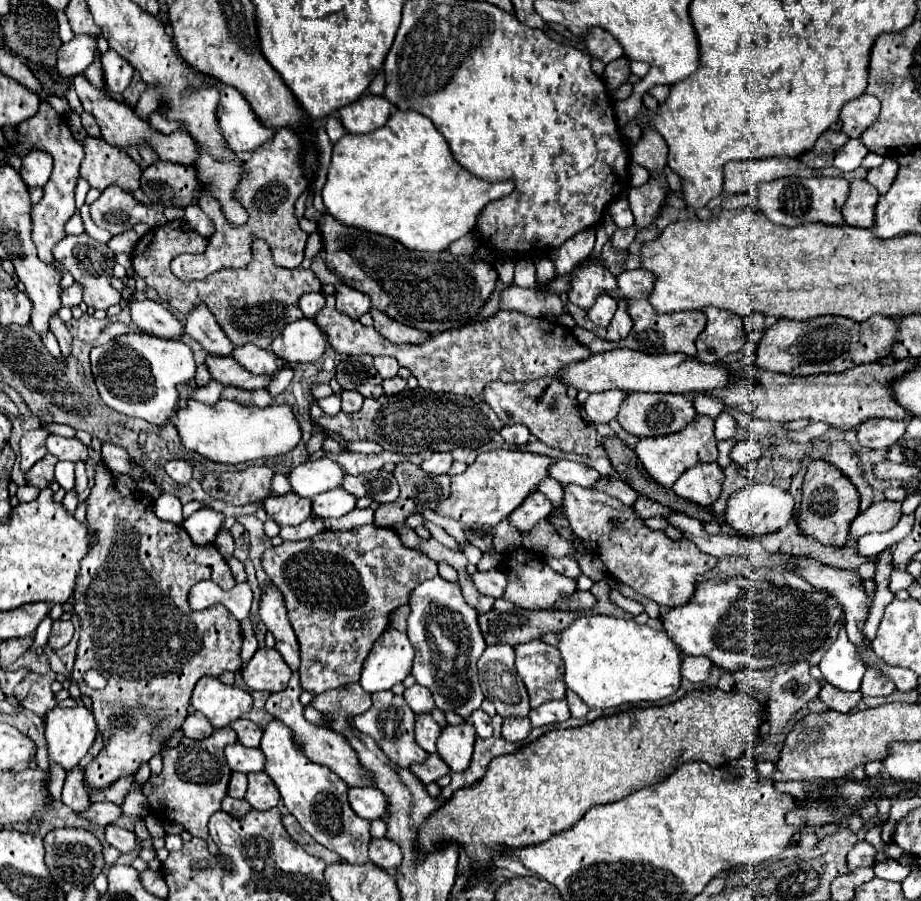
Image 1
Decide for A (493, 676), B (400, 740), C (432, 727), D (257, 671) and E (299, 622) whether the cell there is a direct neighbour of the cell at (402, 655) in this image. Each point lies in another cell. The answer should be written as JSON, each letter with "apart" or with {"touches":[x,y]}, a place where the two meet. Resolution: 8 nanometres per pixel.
{"A":"apart","B":{"touches":[382,690]},"C":"apart","D":"apart","E":{"touches":[369,653]}}

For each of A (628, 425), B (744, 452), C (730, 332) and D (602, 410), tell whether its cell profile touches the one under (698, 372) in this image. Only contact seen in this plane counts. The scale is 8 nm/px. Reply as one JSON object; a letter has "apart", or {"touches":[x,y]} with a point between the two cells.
{"A":{"touches":[660,392]},"B":"apart","C":{"touches":[706,363]},"D":{"touches":[609,389]}}

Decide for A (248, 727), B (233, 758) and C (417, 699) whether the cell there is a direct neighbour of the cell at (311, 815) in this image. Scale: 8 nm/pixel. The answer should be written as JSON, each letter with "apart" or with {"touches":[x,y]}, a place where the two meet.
{"A":{"touches":[260,738]},"B":{"touches":[264,758]},"C":"apart"}

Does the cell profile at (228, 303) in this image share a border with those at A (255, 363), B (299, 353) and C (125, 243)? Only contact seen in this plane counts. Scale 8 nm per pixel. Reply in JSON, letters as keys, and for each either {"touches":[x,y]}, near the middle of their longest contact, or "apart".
{"A":{"touches":[254,345]},"B":{"touches":[283,328]},"C":{"touches":[135,245]}}

